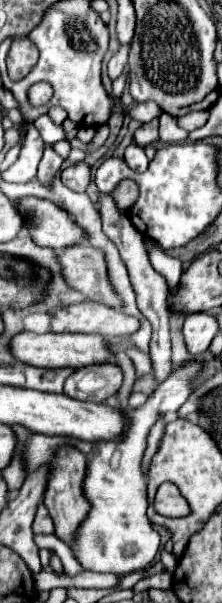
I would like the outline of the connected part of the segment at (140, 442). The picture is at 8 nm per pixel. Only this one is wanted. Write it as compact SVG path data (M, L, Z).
M188 361L180 365L164 383L158 385L154 393L148 395L146 403L140 409L126 411L128 433L124 439L96 441L96 451L88 459L86 477L82 483L82 491L90 503L90 511L78 529L76 539L70 543L70 551L86 571L128 575L132 571L144 571L154 561L160 545L160 535L154 531L146 515L148 497L142 457L152 425L160 417L176 413L184 405L200 375L200 363Z

